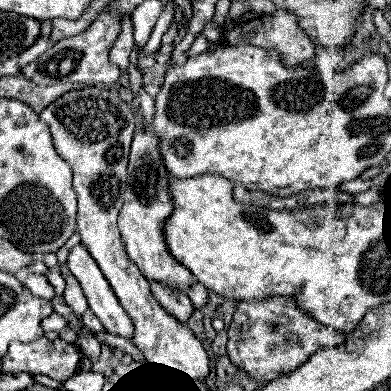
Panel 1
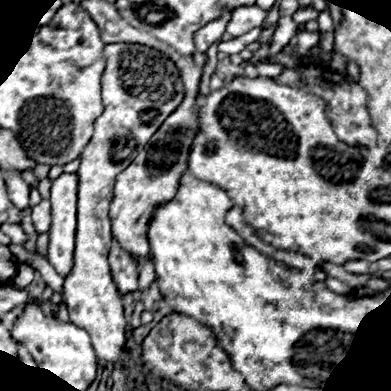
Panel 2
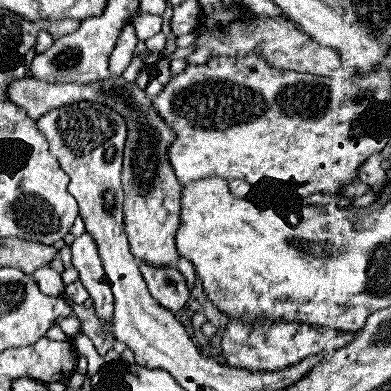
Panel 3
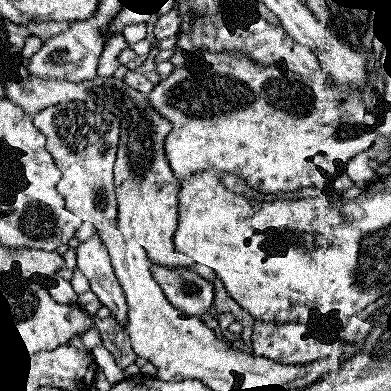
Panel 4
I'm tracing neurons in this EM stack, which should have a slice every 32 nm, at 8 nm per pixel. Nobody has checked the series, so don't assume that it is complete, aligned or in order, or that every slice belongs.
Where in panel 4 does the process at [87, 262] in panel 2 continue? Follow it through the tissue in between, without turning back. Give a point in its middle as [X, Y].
[83, 137]

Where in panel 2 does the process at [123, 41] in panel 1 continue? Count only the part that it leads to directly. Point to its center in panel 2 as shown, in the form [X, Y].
[213, 32]

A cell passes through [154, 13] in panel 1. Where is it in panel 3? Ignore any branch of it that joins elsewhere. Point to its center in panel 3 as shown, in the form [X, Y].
[148, 25]

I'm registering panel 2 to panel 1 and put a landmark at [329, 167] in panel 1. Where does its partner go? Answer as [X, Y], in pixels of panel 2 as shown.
[324, 241]

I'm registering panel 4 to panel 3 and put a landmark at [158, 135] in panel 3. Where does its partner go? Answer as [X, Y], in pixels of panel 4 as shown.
[152, 129]

